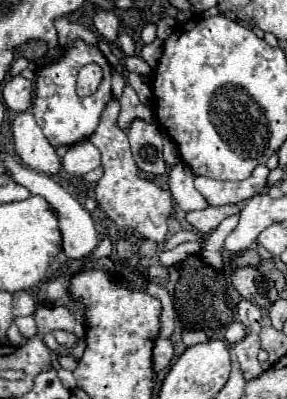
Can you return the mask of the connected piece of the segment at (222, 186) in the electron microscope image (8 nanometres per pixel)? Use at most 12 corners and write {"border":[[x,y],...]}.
{"border":[[260,165],[244,181],[196,177],[210,205],[232,205],[262,193],[270,169]]}

